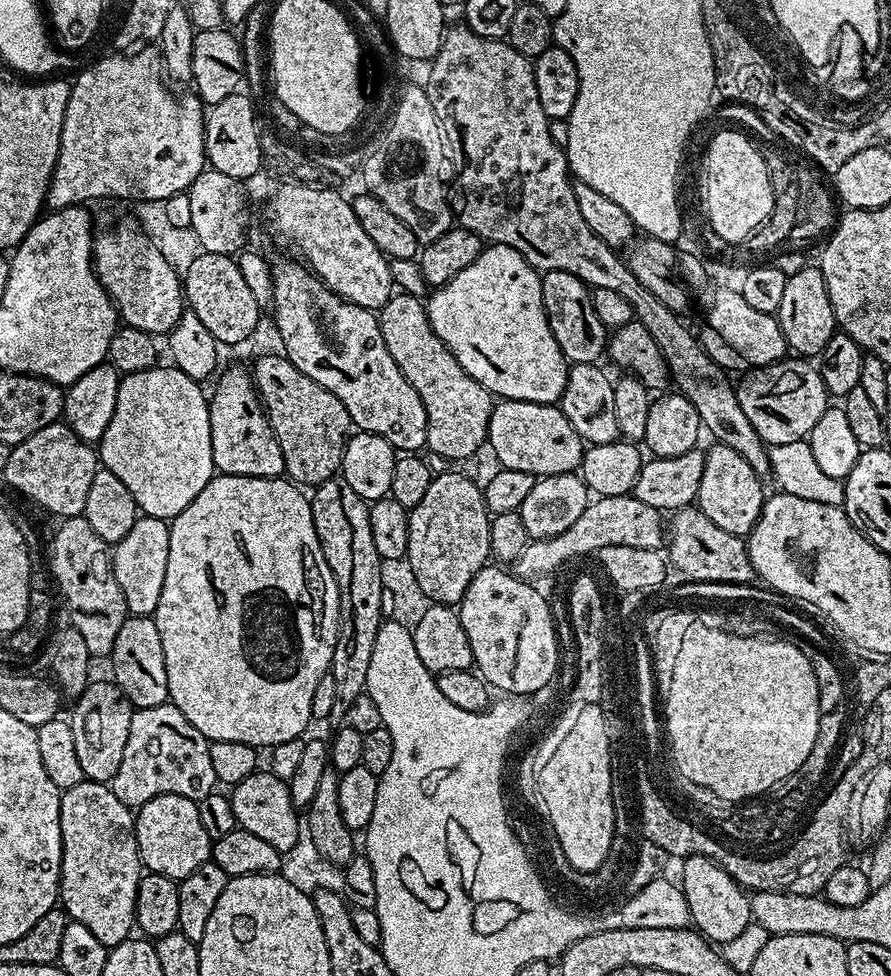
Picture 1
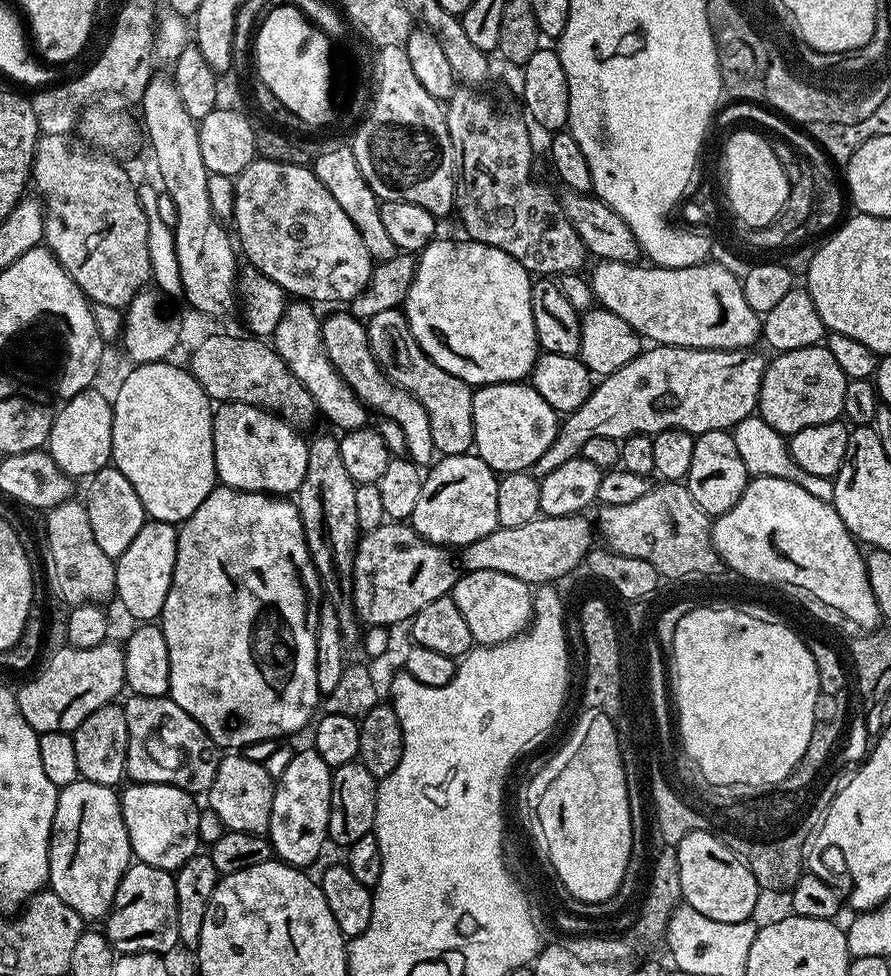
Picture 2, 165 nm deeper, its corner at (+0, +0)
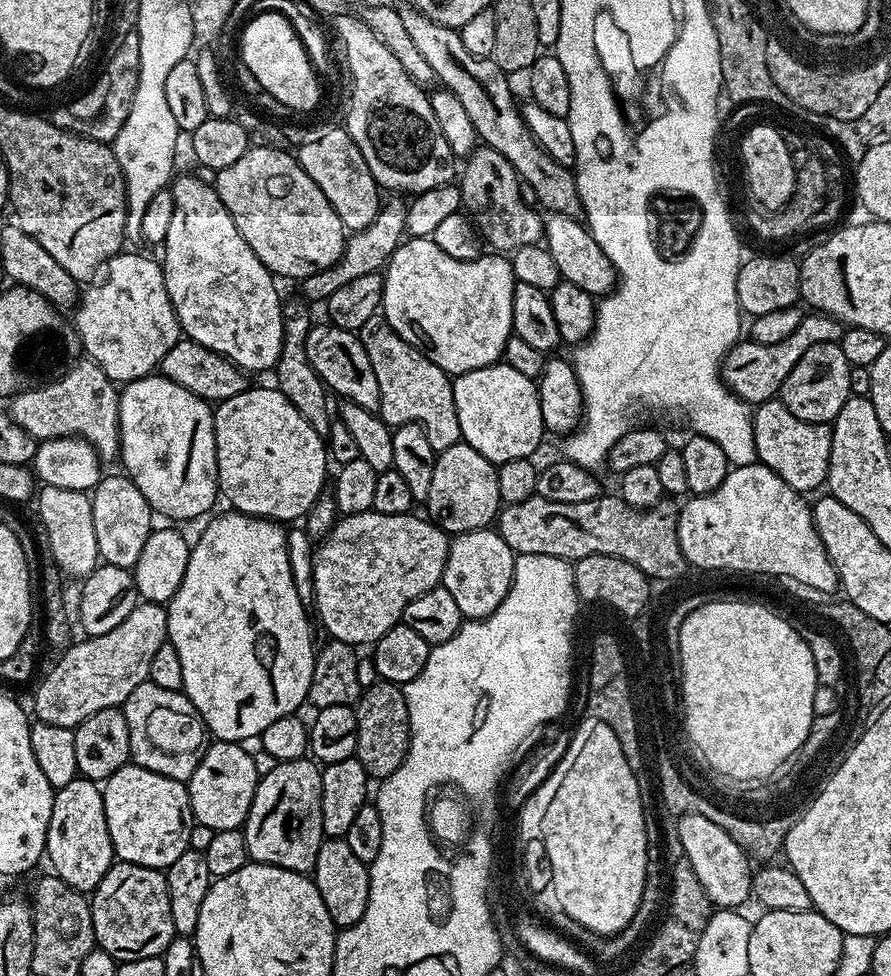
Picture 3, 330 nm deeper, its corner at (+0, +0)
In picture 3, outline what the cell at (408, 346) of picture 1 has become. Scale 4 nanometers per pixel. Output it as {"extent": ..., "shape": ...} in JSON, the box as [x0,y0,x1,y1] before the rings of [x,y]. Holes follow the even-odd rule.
{"extent":[358,314,461,454],"shape":[[[377,314],[364,321],[358,335],[366,354],[370,354],[370,366],[374,366],[374,374],[378,378],[380,419],[389,426],[419,424],[427,434],[430,446],[438,454],[461,443],[449,373],[430,362],[420,349],[410,346],[410,342],[400,337],[383,315]]]}

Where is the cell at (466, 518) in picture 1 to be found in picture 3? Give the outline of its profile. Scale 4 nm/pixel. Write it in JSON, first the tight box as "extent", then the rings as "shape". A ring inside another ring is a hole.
{"extent":[426,442,502,534],"shape":[[[463,442],[439,453],[426,493],[427,515],[449,534],[489,527],[502,507],[496,469],[491,460],[482,458],[478,450]]]}

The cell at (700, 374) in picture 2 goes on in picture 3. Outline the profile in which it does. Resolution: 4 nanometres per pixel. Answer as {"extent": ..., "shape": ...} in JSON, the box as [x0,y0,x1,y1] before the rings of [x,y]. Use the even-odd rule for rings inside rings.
{"extent":[722,314,841,405],"shape":[[[804,314],[801,315],[794,334],[790,334],[790,338],[782,338],[782,342],[757,344],[751,338],[737,342],[724,358],[722,365],[724,383],[740,399],[748,401],[749,405],[765,404],[779,393],[782,382],[786,382],[786,374],[790,374],[790,370],[798,366],[798,358],[802,358],[802,354],[806,354],[810,346],[835,341],[841,332],[841,325],[831,316]]]}

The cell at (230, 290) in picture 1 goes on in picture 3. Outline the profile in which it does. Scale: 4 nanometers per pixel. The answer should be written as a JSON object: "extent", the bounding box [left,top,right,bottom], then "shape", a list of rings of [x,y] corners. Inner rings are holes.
{"extent":[298,203,405,302],"shape":[[[385,203],[374,218],[374,222],[370,222],[370,226],[366,226],[360,232],[351,233],[345,239],[344,249],[337,264],[318,274],[310,274],[304,280],[299,281],[298,288],[301,292],[299,295],[308,302],[312,302],[312,300],[327,302],[334,293],[342,290],[342,286],[346,286],[346,282],[354,282],[354,278],[362,278],[362,274],[380,272],[387,265],[393,250],[401,244],[402,237],[405,235],[404,210],[405,205],[403,203]]]}

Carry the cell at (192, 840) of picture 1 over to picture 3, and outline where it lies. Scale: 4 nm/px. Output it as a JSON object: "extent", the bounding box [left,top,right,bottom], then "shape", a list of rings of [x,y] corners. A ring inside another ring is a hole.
{"extent":[102,762,194,870],"shape":[[[129,762],[123,764],[109,780],[103,781],[102,791],[106,826],[110,830],[112,851],[117,861],[166,870],[183,852],[189,851],[188,843],[194,821],[185,781],[154,774],[154,770],[146,770],[142,766]]]}

